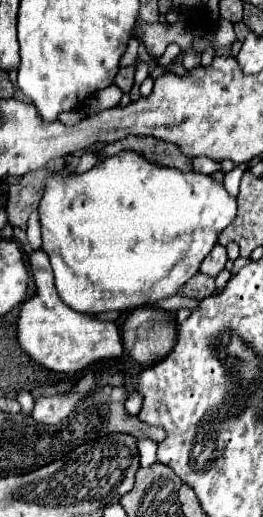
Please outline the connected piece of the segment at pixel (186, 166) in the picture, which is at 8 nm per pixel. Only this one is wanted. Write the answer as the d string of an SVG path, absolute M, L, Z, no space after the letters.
M131 135L117 143L109 143L105 149L99 151L99 155L109 157L109 155L117 155L123 149L133 149L137 153L143 153L149 161L155 161L159 165L169 165L169 167L175 167L181 171L193 169L191 159L181 153L179 145L155 139L155 137L145 137L145 135Z

